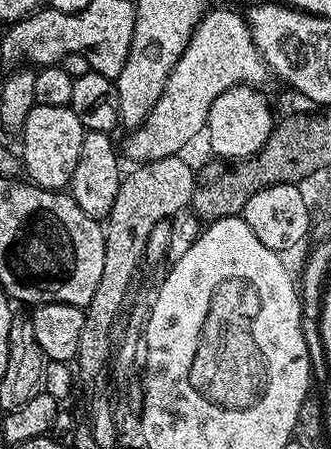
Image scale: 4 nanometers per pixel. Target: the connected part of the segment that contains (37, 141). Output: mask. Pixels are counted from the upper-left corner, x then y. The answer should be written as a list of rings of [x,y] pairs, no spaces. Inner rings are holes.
[[[36,103],[29,117],[25,117],[21,132],[21,156],[26,178],[47,191],[63,191],[71,182],[73,169],[77,169],[77,156],[81,153],[84,134],[85,129],[81,121],[77,121],[77,113],[73,113],[70,105],[62,107]]]

